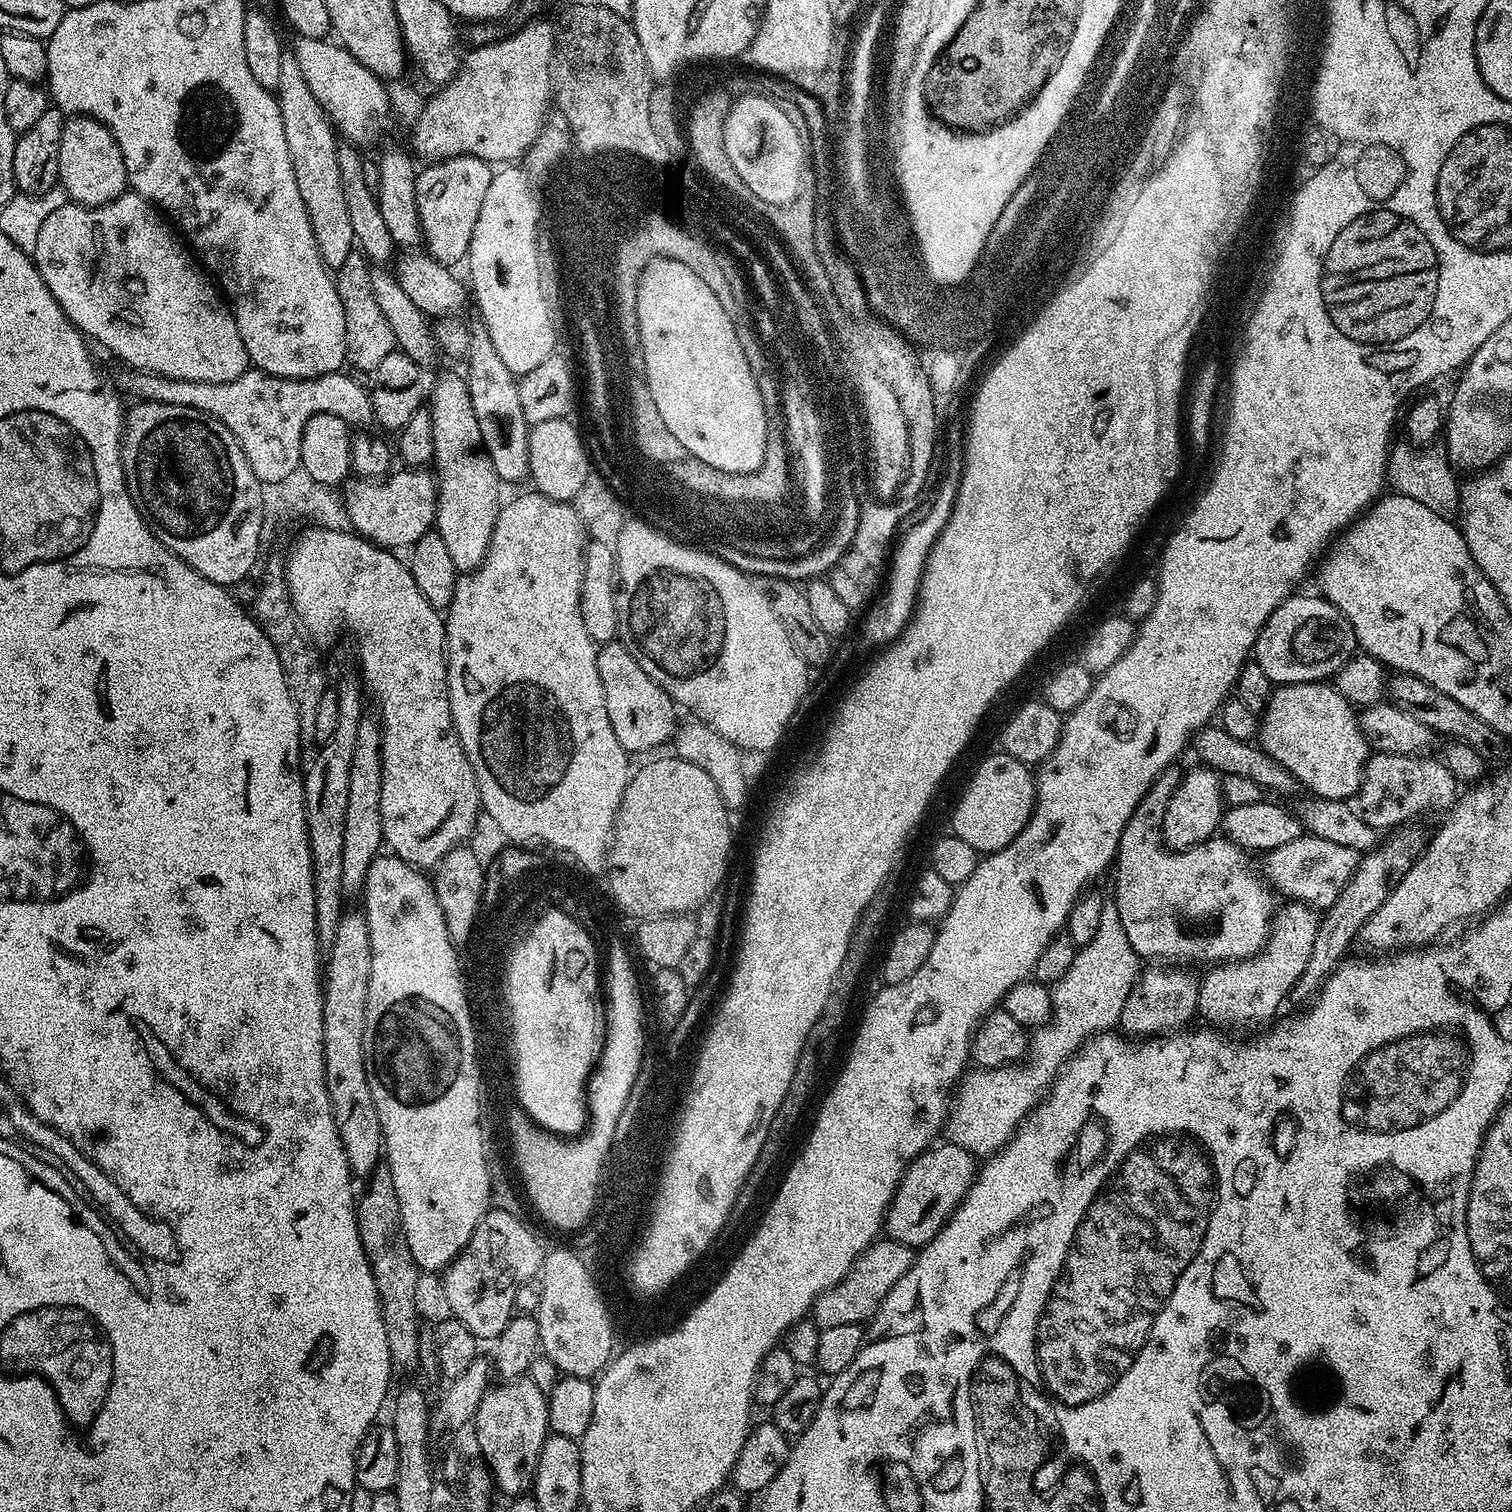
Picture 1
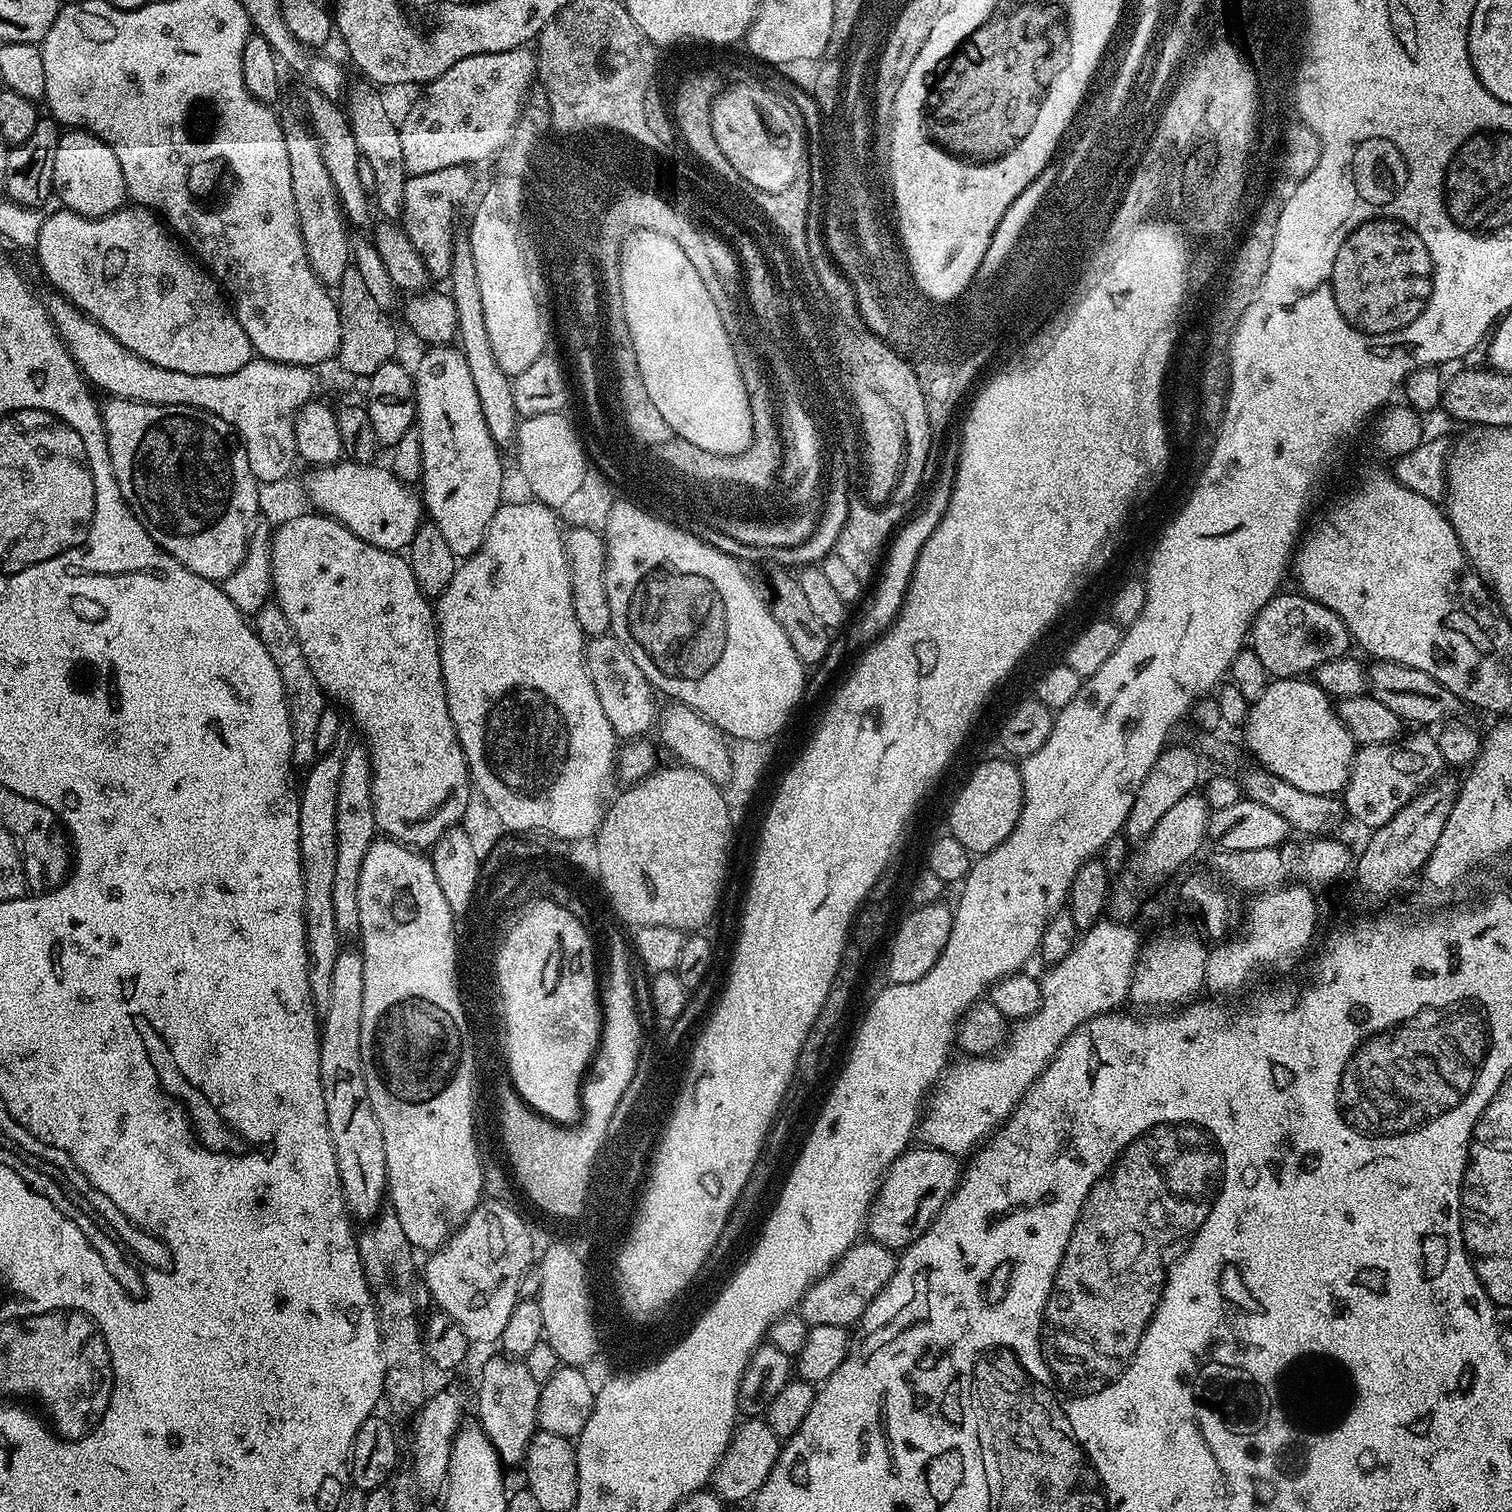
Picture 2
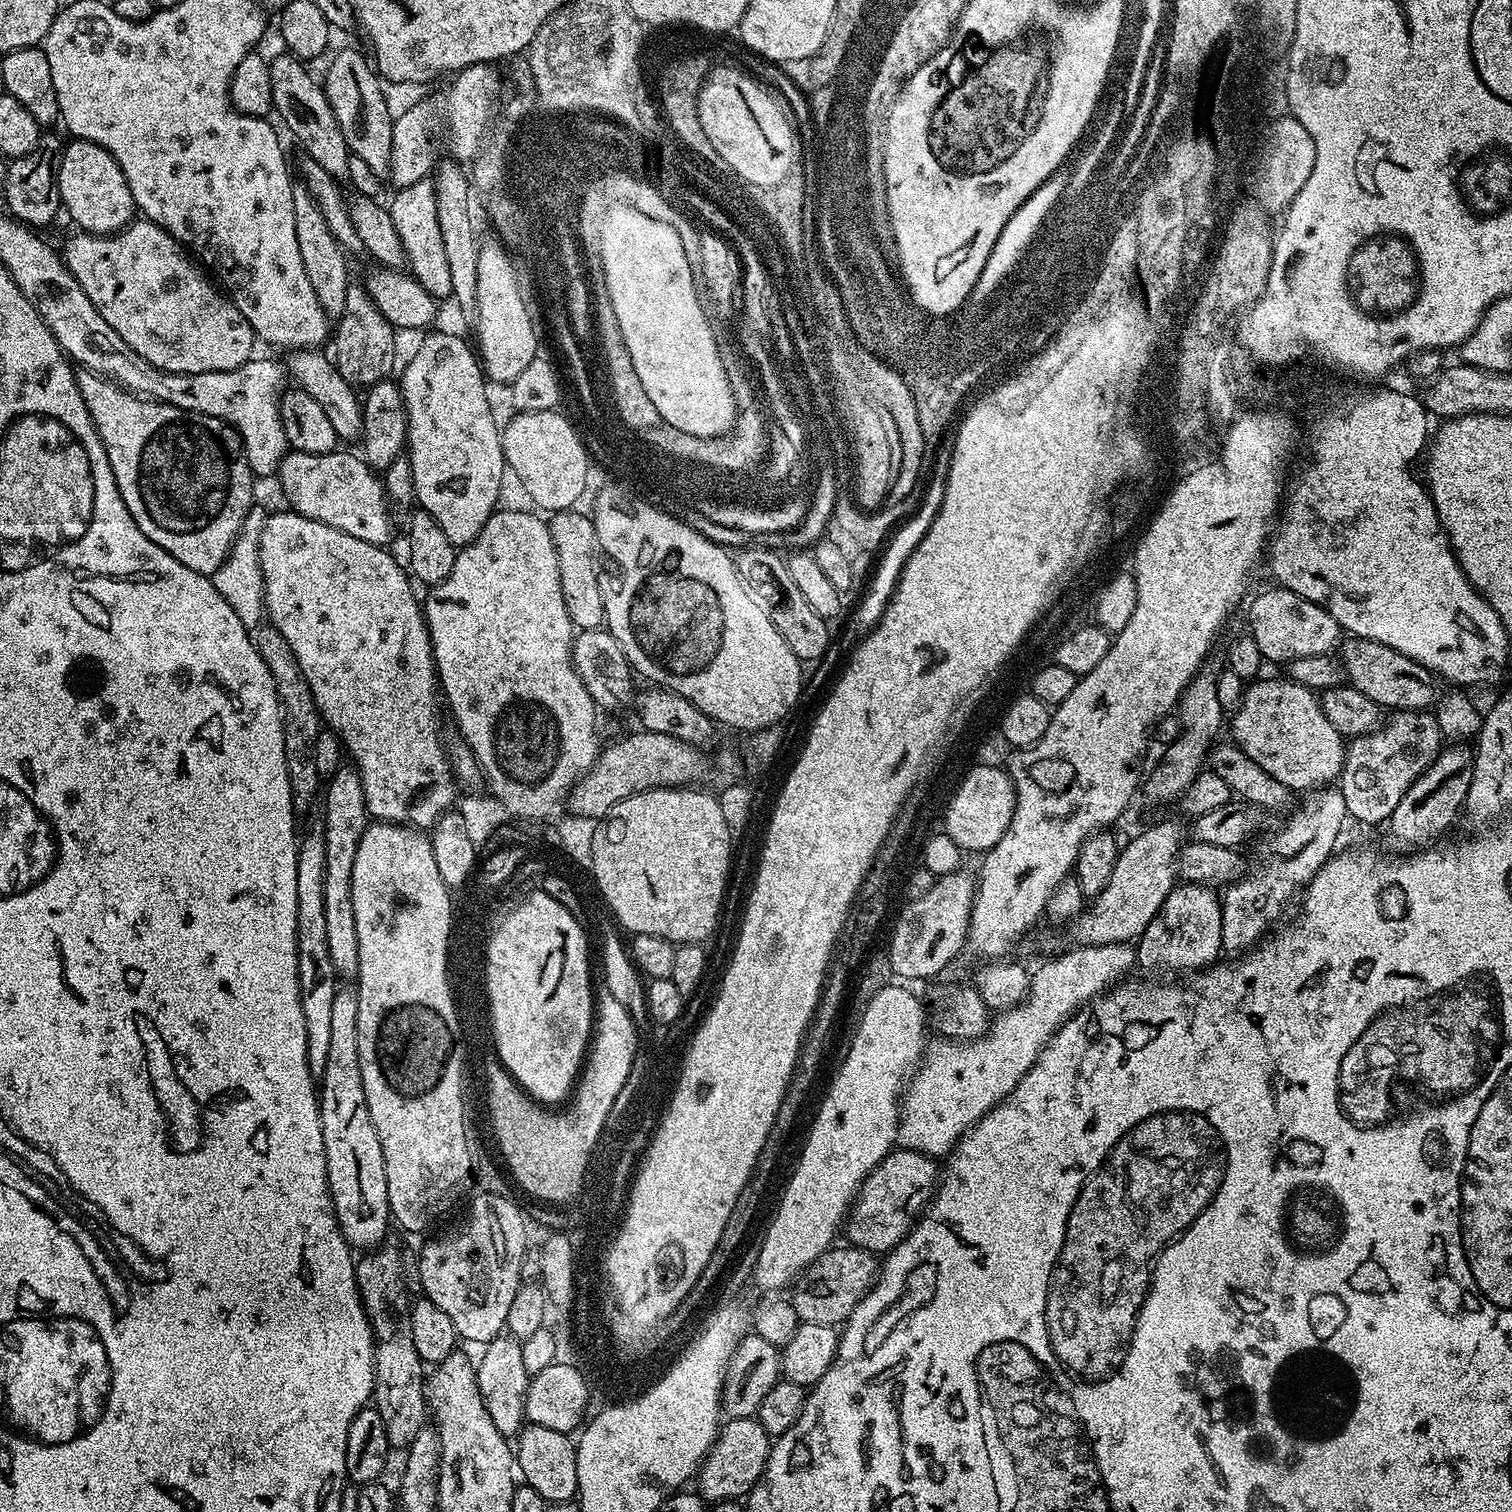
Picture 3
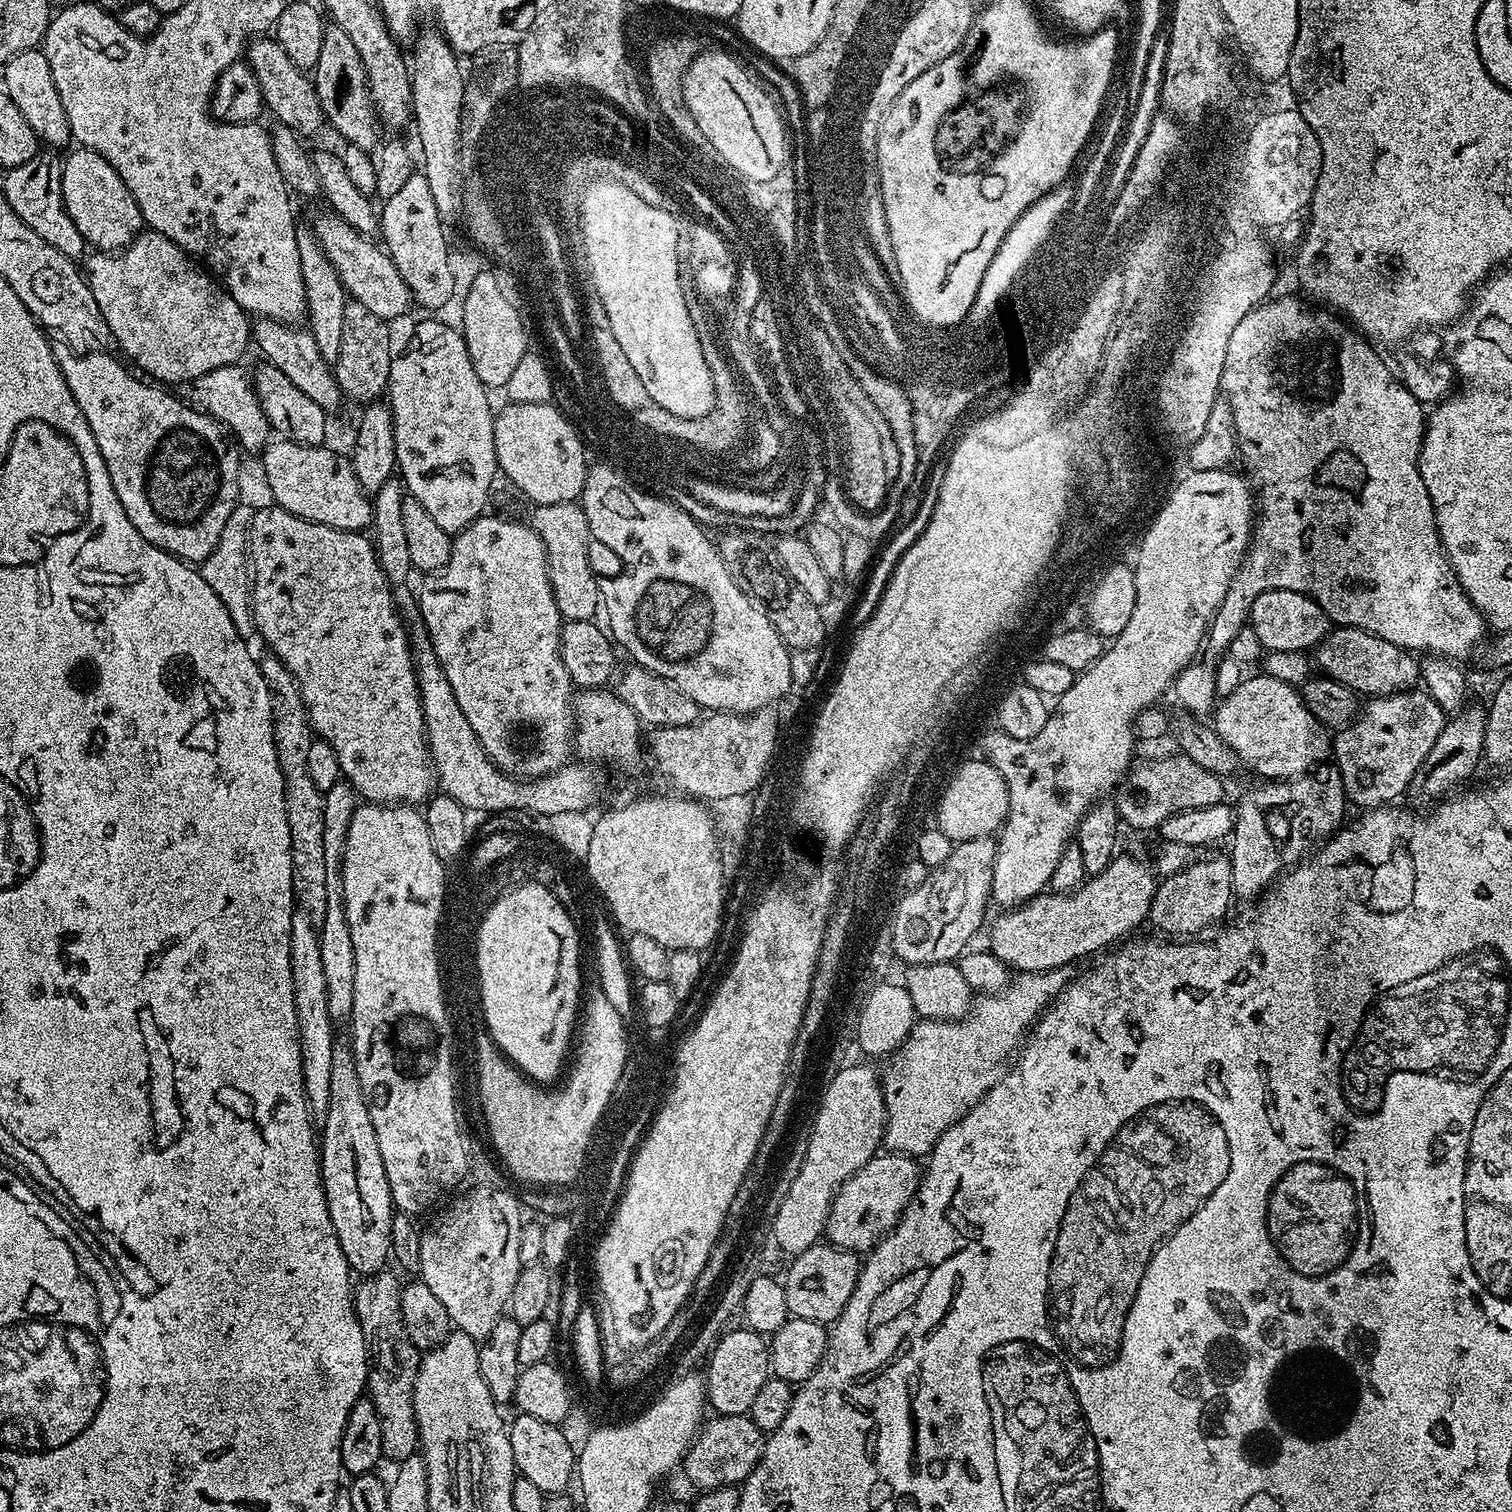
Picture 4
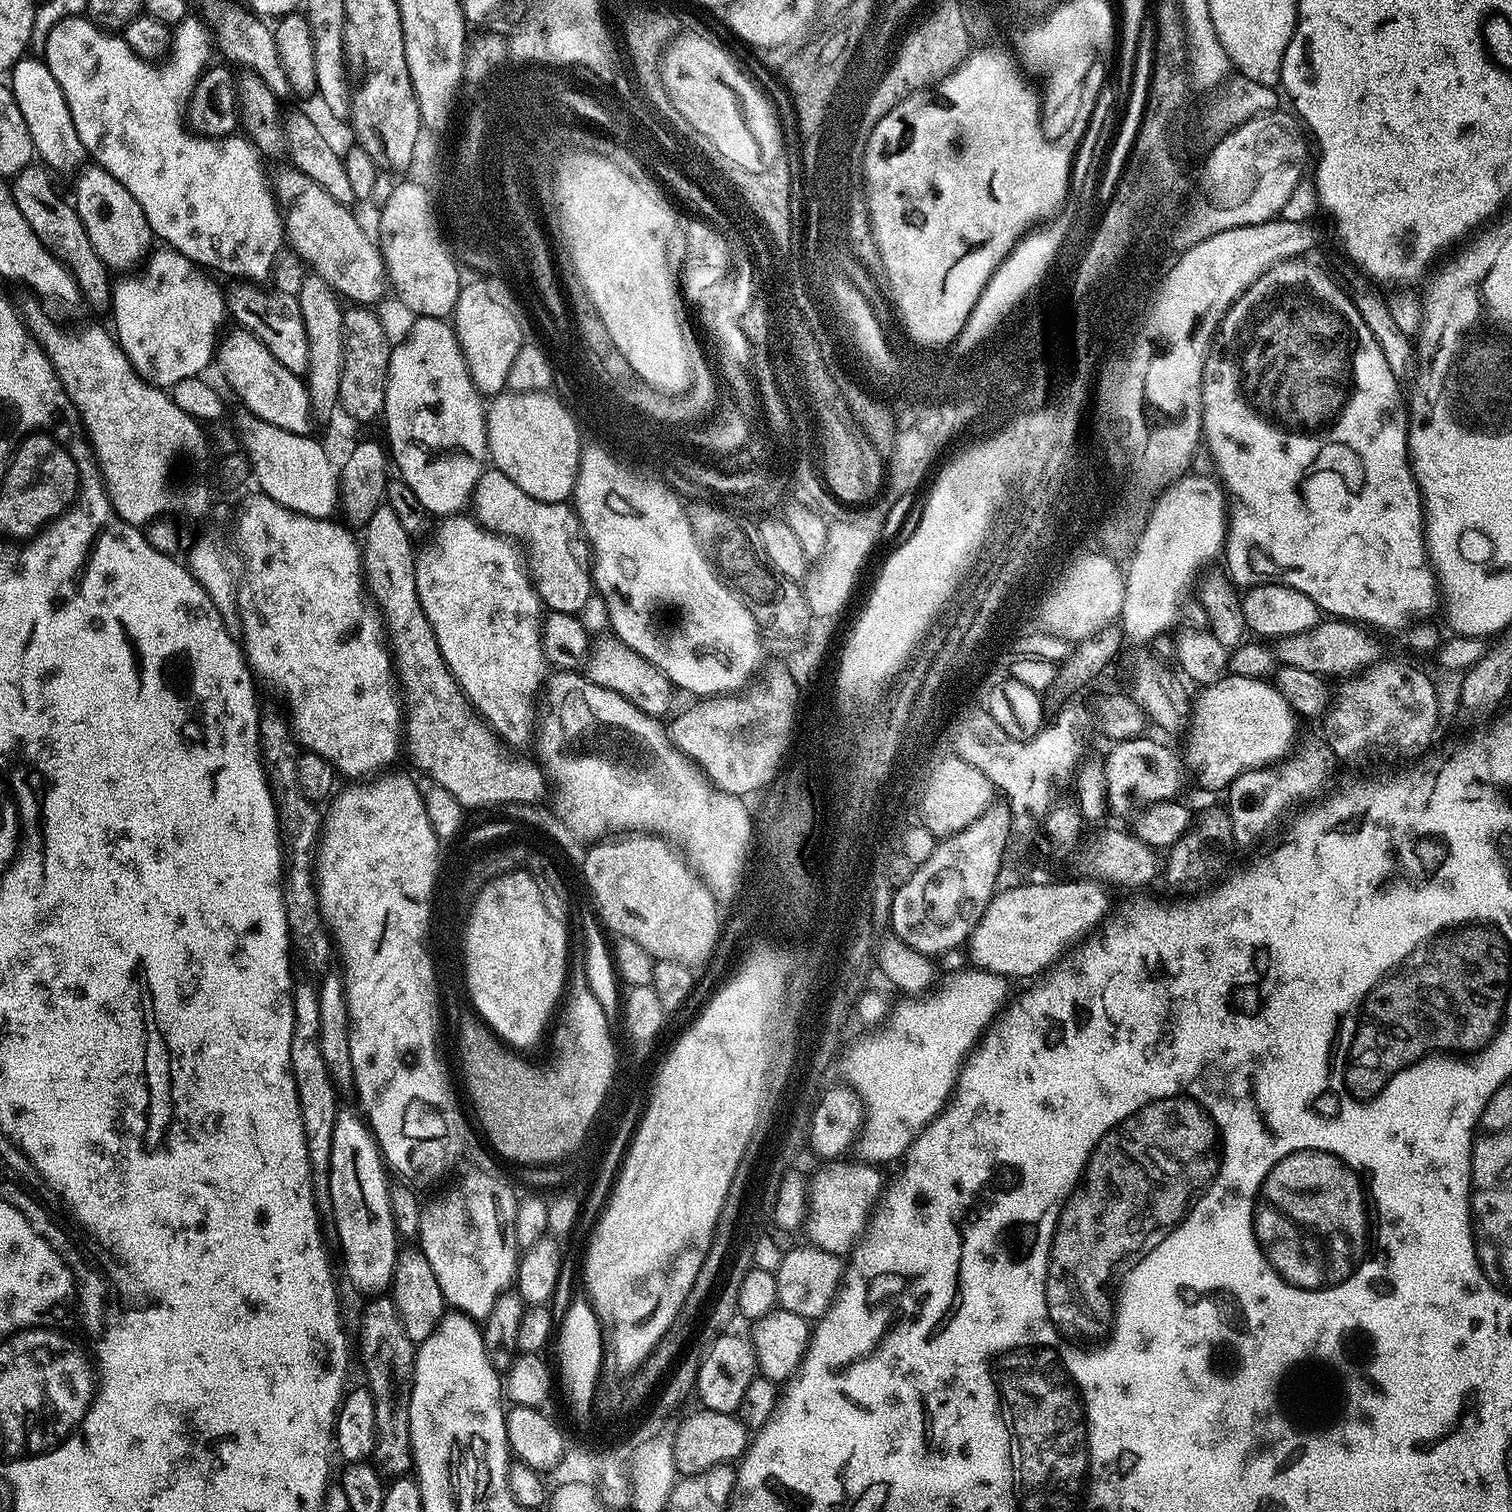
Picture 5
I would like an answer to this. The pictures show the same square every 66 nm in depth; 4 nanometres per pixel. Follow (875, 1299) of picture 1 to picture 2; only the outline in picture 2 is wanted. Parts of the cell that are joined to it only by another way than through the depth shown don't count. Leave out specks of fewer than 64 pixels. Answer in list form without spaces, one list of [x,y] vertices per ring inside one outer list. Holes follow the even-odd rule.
[[[857,1242],[828,1269],[827,1273],[807,1288],[798,1305],[805,1325],[852,1326],[872,1299],[890,1282],[896,1270],[898,1256],[893,1249],[875,1242]]]

